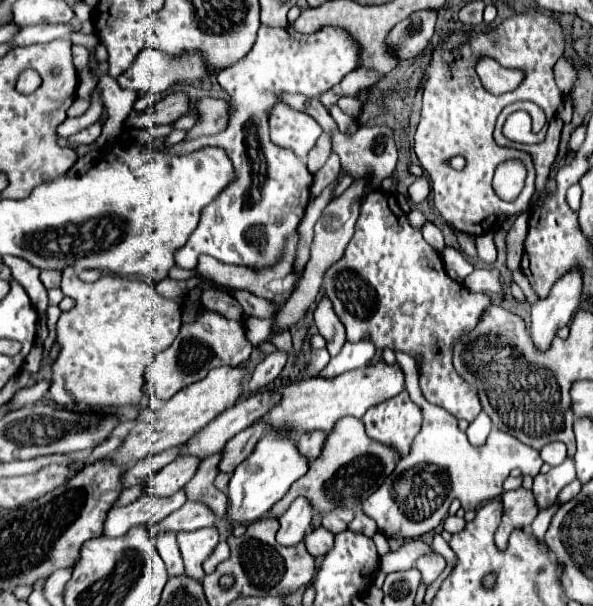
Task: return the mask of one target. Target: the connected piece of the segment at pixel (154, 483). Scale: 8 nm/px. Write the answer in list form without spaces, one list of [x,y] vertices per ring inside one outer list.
[[[183,456],[175,458],[171,464],[163,466],[149,478],[145,494],[155,498],[167,498],[179,492],[189,482],[189,478],[193,478],[199,462],[201,462],[199,458],[183,458]]]

